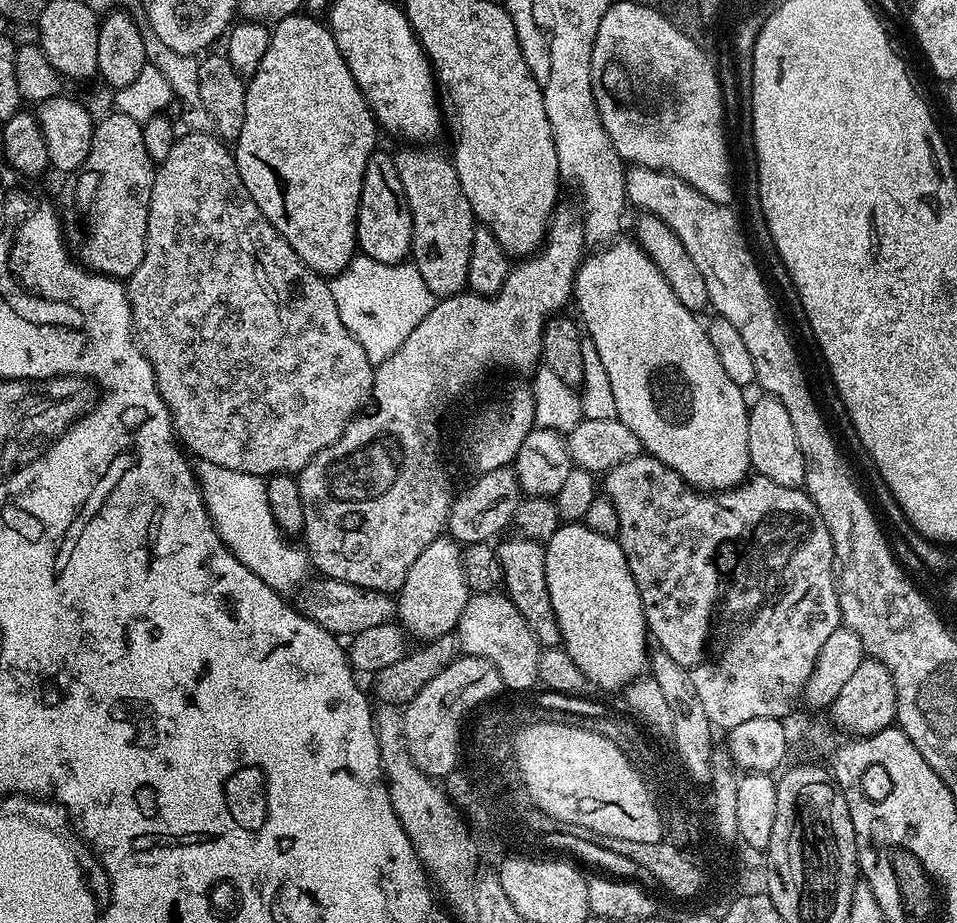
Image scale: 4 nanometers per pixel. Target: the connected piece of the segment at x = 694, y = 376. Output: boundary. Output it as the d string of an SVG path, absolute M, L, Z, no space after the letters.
M617 239L587 257L576 271L574 305L580 311L582 328L598 346L602 366L614 390L616 415L634 434L638 434L641 449L670 466L688 484L709 494L726 492L749 479L750 426L749 401L744 401L745 389L730 382L714 346L710 346L707 327L701 317L686 310L674 294L670 282L654 266L635 239Z

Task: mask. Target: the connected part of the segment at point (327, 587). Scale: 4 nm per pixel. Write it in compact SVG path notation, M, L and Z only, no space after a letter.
M327 578L309 579L295 593L294 607L296 611L301 612L306 618L310 618L337 638L351 638L357 632L370 630L370 626L389 623L394 616L394 600L389 593L366 590L353 584Z

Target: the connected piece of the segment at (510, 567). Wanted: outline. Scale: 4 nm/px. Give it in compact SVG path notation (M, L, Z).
M512 534L509 540L503 540L499 541L501 544L495 545L496 557L504 575L503 595L507 596L510 602L514 602L514 606L518 606L518 614L526 618L526 626L530 626L541 648L561 647L558 618L554 614L554 606L550 603L550 590L546 590L544 544L539 540L528 540L519 534Z

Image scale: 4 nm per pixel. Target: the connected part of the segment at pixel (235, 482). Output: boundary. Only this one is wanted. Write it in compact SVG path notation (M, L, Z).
M196 460L194 471L212 525L234 558L238 558L246 570L254 570L275 592L295 593L309 579L310 561L303 547L288 544L289 537L274 522L266 498L265 477L242 474L242 470L226 470L205 460Z

